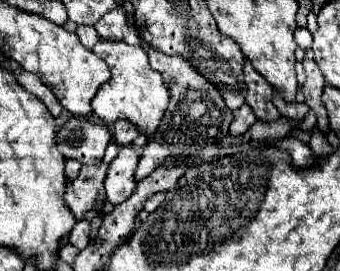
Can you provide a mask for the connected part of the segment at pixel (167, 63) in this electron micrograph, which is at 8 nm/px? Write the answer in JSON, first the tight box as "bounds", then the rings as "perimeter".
{"bounds":[135,44,233,182],"perimeter":[[[143,44],[143,48],[149,54],[151,68],[163,76],[163,82],[171,94],[171,102],[155,132],[155,138],[141,150],[141,160],[135,170],[137,182],[149,176],[149,172],[157,168],[155,164],[171,154],[197,154],[201,148],[221,142],[229,134],[233,116],[233,112],[229,112],[229,108],[225,106],[219,90],[211,82],[207,82],[187,60],[179,56],[167,56],[157,48],[151,48],[149,44]]]}

